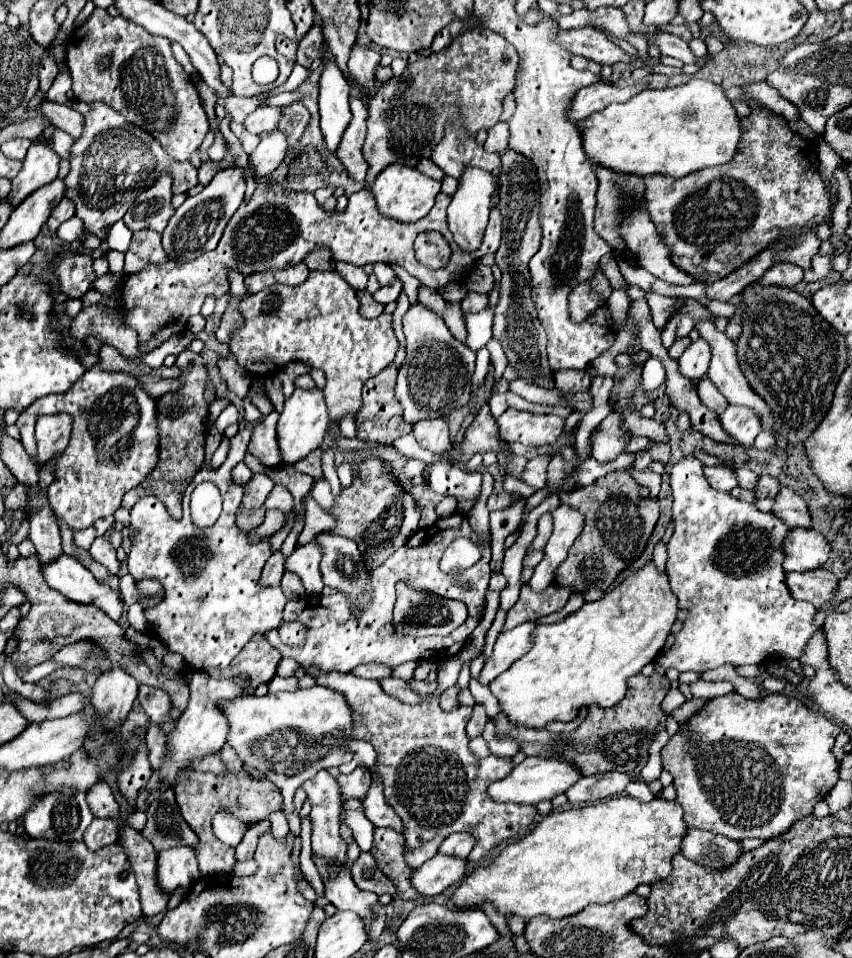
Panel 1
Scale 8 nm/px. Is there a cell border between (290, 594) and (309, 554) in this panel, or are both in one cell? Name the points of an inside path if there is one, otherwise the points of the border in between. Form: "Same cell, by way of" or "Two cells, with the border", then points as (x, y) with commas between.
Two cells, with the border (284, 571), (292, 572), (294, 575), (297, 575), (301, 579), (301, 582), (303, 583), (303, 586), (306, 590), (306, 595)

